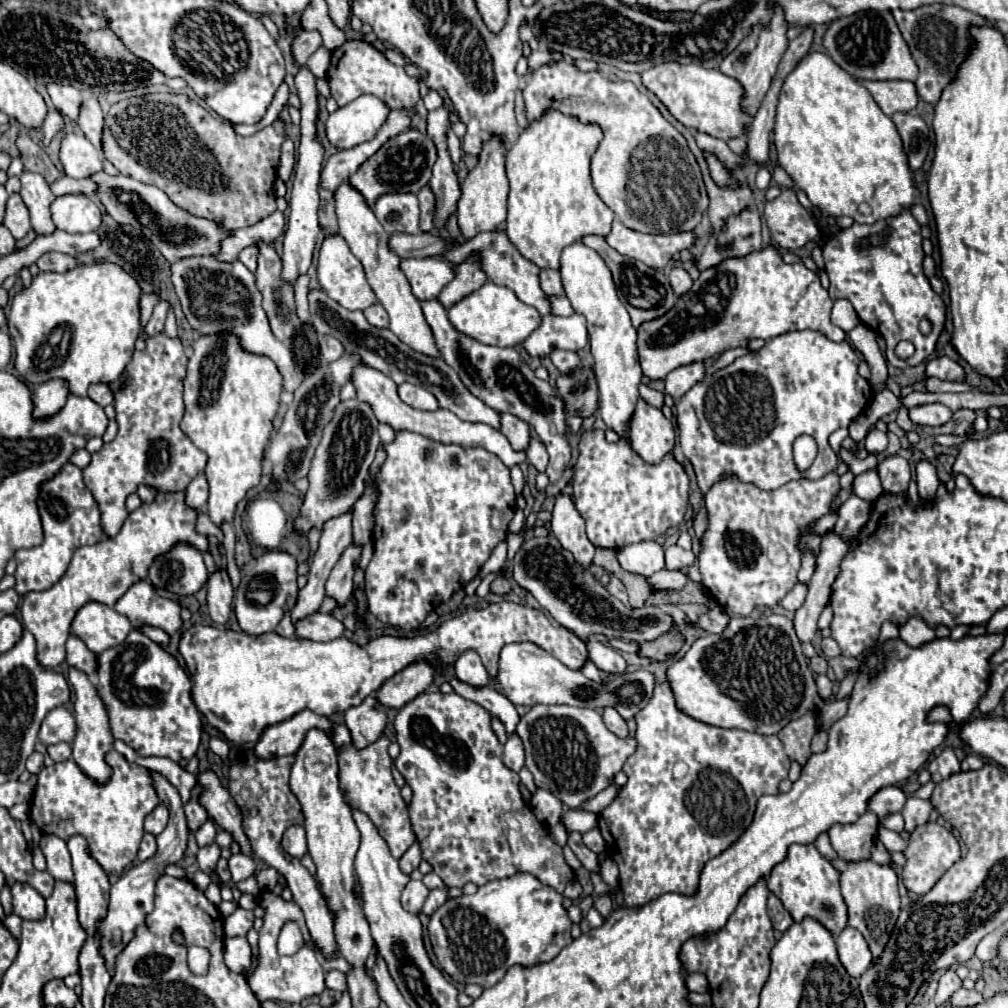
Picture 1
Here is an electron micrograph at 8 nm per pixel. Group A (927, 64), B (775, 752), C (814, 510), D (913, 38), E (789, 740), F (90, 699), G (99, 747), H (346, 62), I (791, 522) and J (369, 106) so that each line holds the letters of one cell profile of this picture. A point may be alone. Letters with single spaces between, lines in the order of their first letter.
A D
B
C I
E
F G
H
J

